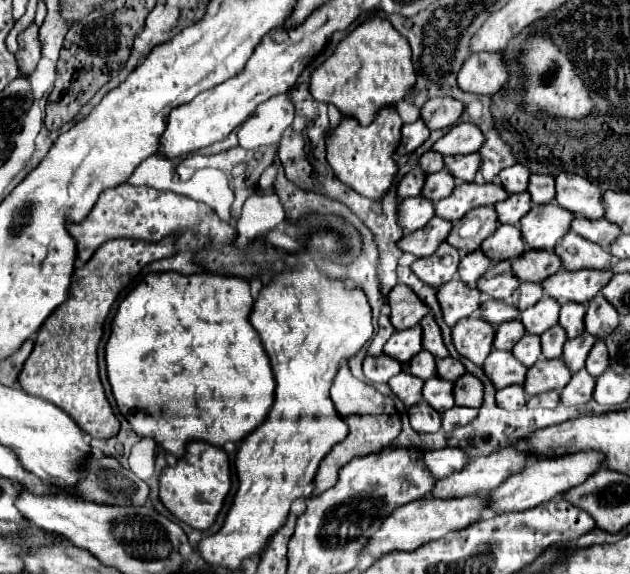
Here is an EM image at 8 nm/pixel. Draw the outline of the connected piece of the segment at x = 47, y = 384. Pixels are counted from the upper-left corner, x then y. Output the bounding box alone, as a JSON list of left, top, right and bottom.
[19,237,175,439]

